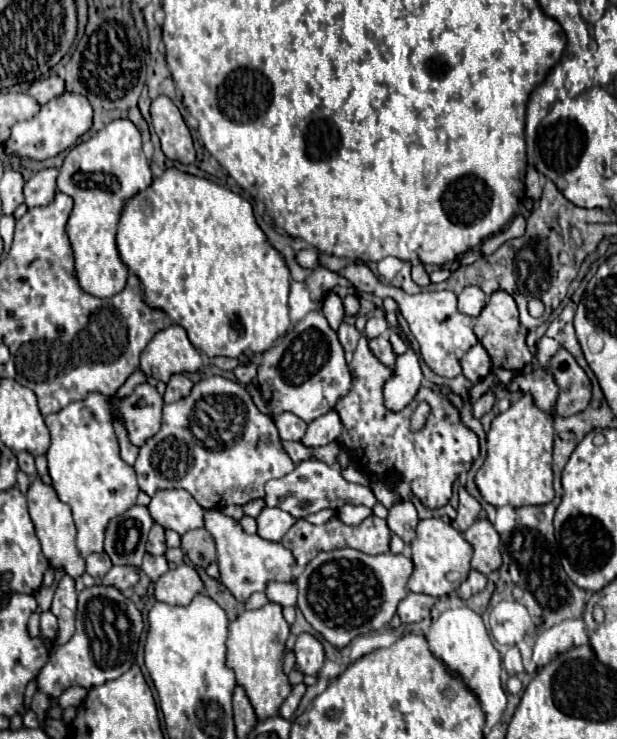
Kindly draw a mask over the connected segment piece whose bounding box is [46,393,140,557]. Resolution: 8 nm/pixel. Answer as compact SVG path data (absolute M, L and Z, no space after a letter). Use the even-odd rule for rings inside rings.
M90 393L86 399L66 405L60 413L48 415L46 427L52 435L46 453L48 473L60 501L68 503L72 509L78 531L76 549L82 557L100 553L108 521L136 505L136 495L140 491L134 467L120 457L110 417L110 399L100 393Z

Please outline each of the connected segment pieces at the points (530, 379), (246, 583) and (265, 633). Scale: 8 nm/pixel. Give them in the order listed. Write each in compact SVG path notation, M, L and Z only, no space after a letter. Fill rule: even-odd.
M536 369L530 375L518 375L510 383L510 389L522 389L524 393L530 393L542 411L550 411L558 399L558 385L554 377L546 373L546 369Z
M208 509L206 511L206 525L204 525L210 535L216 541L218 549L218 567L220 567L220 581L232 591L232 595L244 603L252 593L266 591L266 583L270 581L282 581L290 583L294 581L294 567L296 559L290 549L286 549L282 543L262 539L260 535L248 535L240 523L232 517L226 517L218 509Z
M272 601L254 611L240 611L236 619L228 623L228 639L226 639L228 665L234 669L236 681L246 689L246 695L254 707L258 721L274 717L282 701L292 691L288 675L282 671L284 647L288 635L290 625L282 617L282 607Z

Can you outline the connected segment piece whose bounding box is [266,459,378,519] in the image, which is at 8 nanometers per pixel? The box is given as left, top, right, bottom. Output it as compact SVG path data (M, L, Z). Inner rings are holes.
M310 459L310 461L302 461L294 467L292 473L280 477L280 479L272 479L266 485L268 489L268 497L266 497L266 505L268 507L278 507L282 511L288 511L294 517L306 517L310 513L318 513L322 509L340 509L342 505L350 503L350 505L366 505L366 507L374 507L378 501L374 497L374 493L370 491L370 487L364 485L354 485L348 483L338 467L330 467L324 465L322 461Z

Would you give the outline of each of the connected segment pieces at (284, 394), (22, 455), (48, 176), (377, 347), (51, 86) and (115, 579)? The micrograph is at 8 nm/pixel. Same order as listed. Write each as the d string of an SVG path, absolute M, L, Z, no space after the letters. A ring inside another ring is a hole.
M308 313L304 321L296 323L278 337L276 343L262 353L262 363L258 369L258 389L264 405L272 415L294 413L306 423L320 417L324 411L332 409L338 399L350 391L350 369L344 359L344 349L338 341L336 331L328 325L322 313ZM322 401L328 401L326 409L320 409Z
M20 451L16 453L18 459L18 467L28 475L28 477L36 477L36 467L34 467L34 457L28 451Z
M56 167L40 169L38 173L34 173L34 177L28 179L26 187L24 187L26 205L28 207L38 207L38 205L52 203L54 195L56 195L56 177L58 177Z
M388 335L372 339L368 345L370 345L372 353L374 353L386 367L390 367L390 369L394 367L394 363L396 363L396 355L394 355L394 351L392 351L392 345L390 345L390 341L388 341Z
M58 75L48 77L48 79L40 79L40 81L32 83L32 87L28 89L28 93L30 93L40 105L44 105L44 103L48 103L50 99L54 99L54 97L58 97L58 95L64 93L64 79L60 79Z
M116 565L112 567L106 577L104 577L104 585L116 585L120 591L128 591L130 587L134 587L140 579L138 575L138 567L132 567L132 565Z

